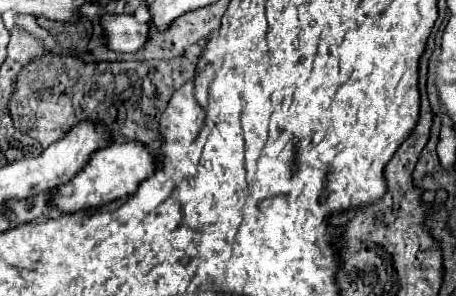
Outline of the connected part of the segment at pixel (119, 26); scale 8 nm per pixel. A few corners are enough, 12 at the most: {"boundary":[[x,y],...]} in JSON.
{"boundary":[[103,16],[107,46],[137,52],[149,26],[133,16]]}

